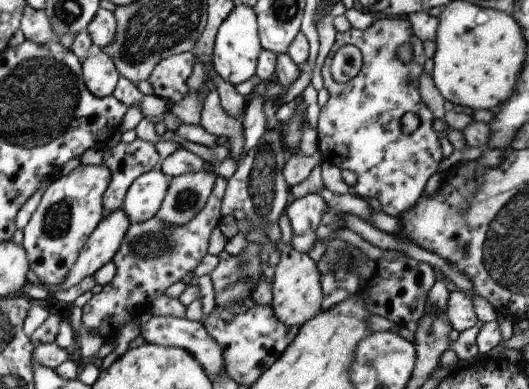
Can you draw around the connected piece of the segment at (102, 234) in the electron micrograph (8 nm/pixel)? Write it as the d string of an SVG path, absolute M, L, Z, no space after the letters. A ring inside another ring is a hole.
M116 209L108 217L104 217L100 221L100 225L88 237L76 263L70 267L66 279L56 289L66 291L78 285L85 277L94 276L103 265L112 261L126 237L130 225L131 222L123 209Z

